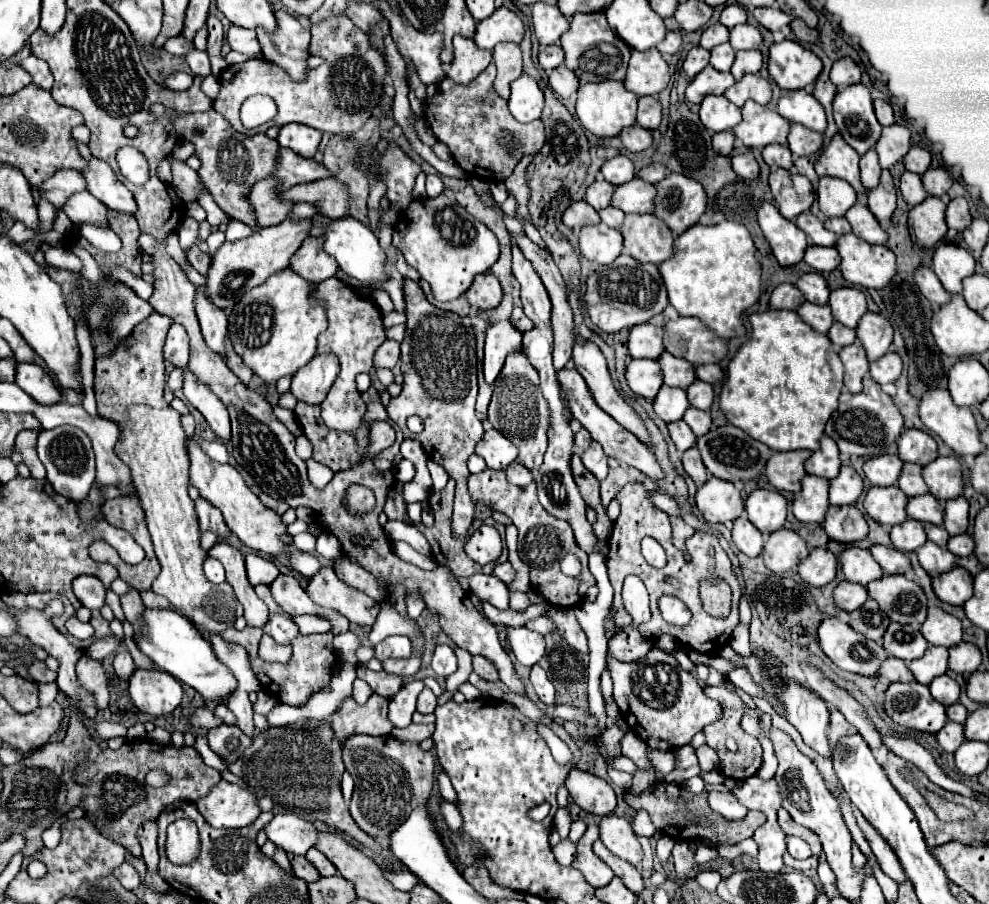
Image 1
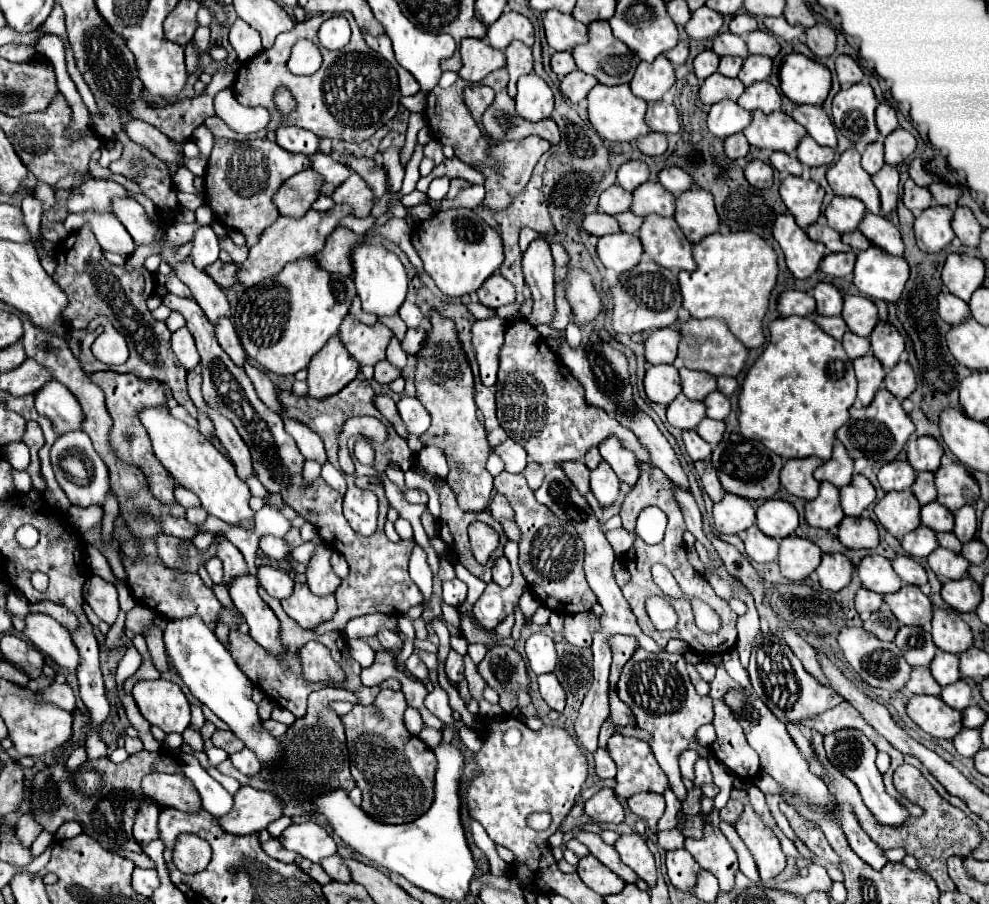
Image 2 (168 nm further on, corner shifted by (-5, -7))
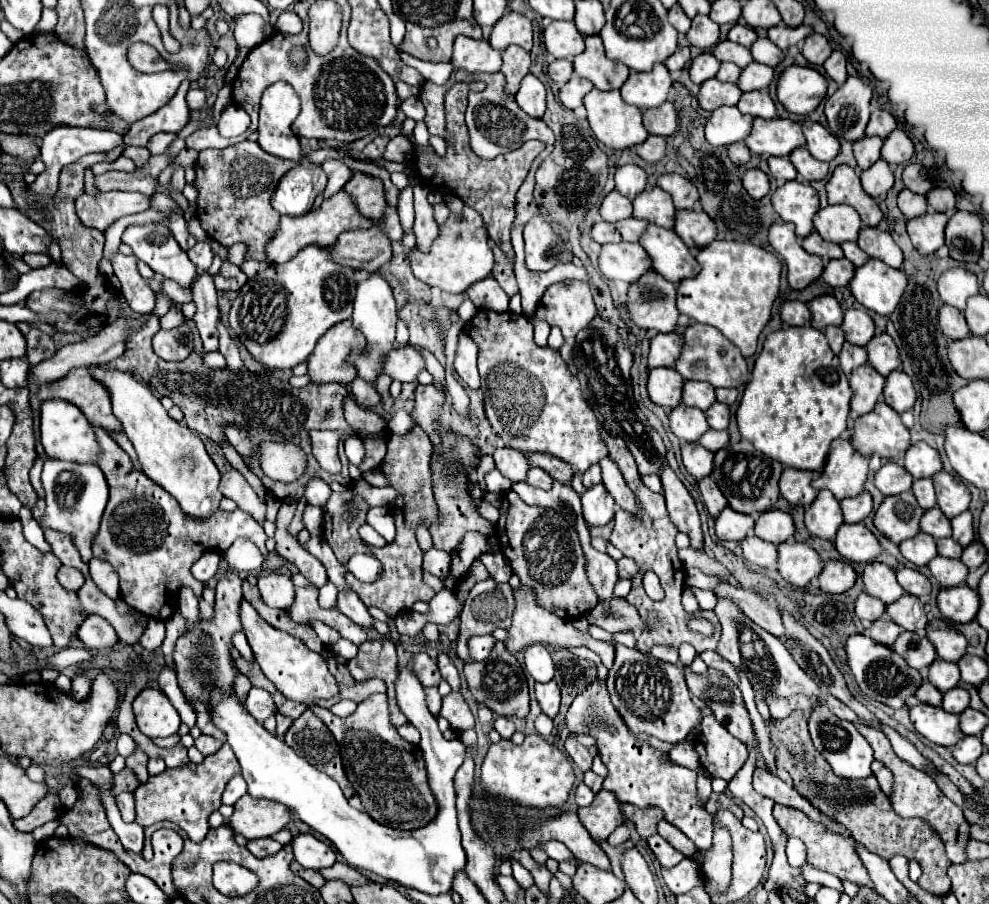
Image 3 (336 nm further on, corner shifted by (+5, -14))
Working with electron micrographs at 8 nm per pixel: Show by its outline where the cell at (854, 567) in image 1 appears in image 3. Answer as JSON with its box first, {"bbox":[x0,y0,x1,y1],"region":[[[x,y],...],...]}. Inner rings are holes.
{"bbox":[861,562,903,604],"region":[[[869,562],[861,574],[865,592],[873,598],[879,598],[885,604],[891,604],[901,598],[903,590],[895,578],[895,570],[881,562]]]}

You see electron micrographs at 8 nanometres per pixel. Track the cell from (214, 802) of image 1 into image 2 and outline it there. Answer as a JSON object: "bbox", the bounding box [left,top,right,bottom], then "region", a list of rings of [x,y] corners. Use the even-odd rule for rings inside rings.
{"bbox":[219,785,283,835],"region":[[[245,785],[237,791],[235,795],[235,805],[233,809],[223,815],[219,819],[221,827],[227,831],[227,833],[233,833],[233,835],[251,835],[251,833],[259,833],[263,829],[267,829],[269,823],[273,823],[275,819],[279,819],[283,815],[283,803],[281,799],[271,793],[271,791],[259,791],[259,789],[253,789],[251,785]]]}

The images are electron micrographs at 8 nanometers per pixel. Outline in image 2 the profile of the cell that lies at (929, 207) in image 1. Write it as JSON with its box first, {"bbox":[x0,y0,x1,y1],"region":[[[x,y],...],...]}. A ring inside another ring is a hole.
{"bbox":[915,205,955,253],"region":[[[933,205],[925,209],[915,219],[915,235],[923,241],[927,253],[939,253],[945,245],[949,245],[955,237],[951,229],[953,211],[941,205]]]}

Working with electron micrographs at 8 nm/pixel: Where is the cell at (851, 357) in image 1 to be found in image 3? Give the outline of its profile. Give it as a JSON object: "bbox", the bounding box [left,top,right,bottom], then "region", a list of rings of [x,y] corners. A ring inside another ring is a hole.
{"bbox":[849,364,885,416],"region":[[[863,364],[849,374],[849,384],[853,390],[851,410],[861,416],[861,414],[867,414],[869,410],[873,410],[875,402],[879,400],[879,396],[883,392],[885,378],[881,374],[877,374],[877,370],[873,370],[873,366]]]}

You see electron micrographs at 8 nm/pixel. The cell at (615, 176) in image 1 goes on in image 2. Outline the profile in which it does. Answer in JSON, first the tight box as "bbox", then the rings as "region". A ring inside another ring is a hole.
{"bbox":[617,159,649,191],"region":[[[641,159],[627,161],[617,171],[617,185],[621,185],[627,191],[635,191],[647,179],[649,179],[649,167]]]}

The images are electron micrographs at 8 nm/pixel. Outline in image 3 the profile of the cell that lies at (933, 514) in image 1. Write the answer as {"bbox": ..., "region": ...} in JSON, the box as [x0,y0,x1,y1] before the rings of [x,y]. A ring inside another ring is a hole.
{"bbox":[921,508,951,538],"region":[[[931,508],[925,510],[921,516],[921,532],[933,536],[933,538],[947,538],[951,536],[951,524],[949,518],[945,518],[945,514],[941,514],[941,510]]]}

